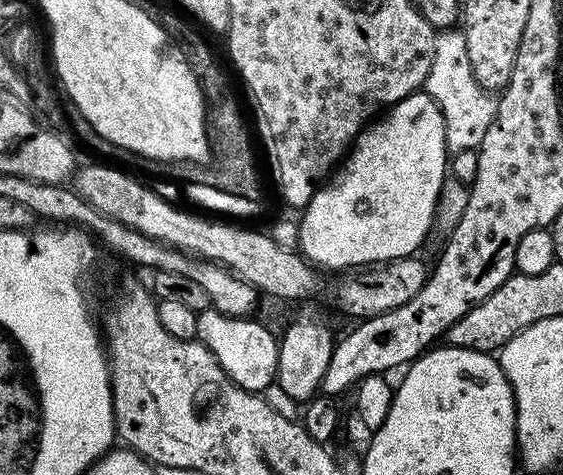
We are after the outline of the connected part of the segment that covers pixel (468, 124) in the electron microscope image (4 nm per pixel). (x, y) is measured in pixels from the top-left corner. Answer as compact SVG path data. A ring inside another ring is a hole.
M450 28L438 33L435 60L428 72L423 90L434 99L444 116L448 151L456 154L480 147L483 135L490 128L497 113L497 100L492 93L478 86L471 70L466 38L462 31Z

